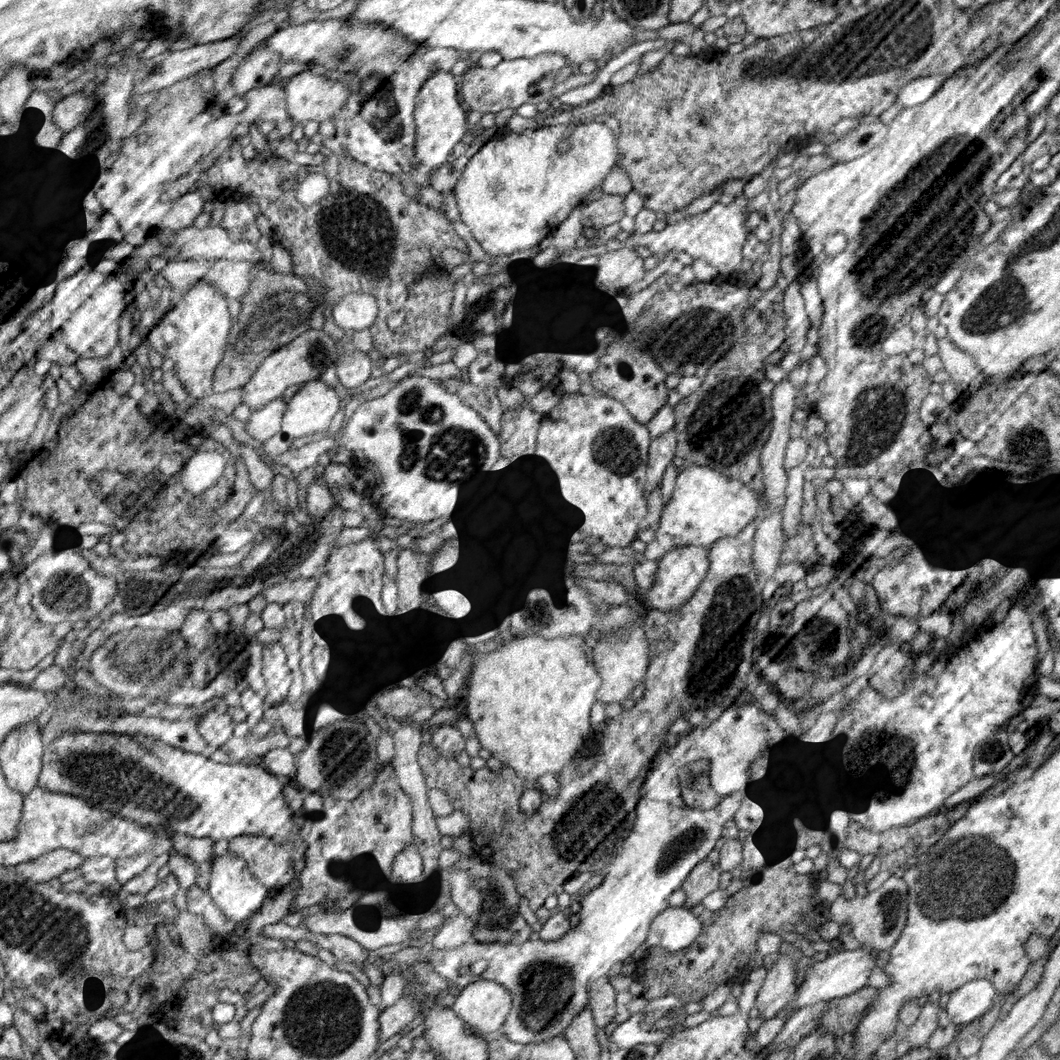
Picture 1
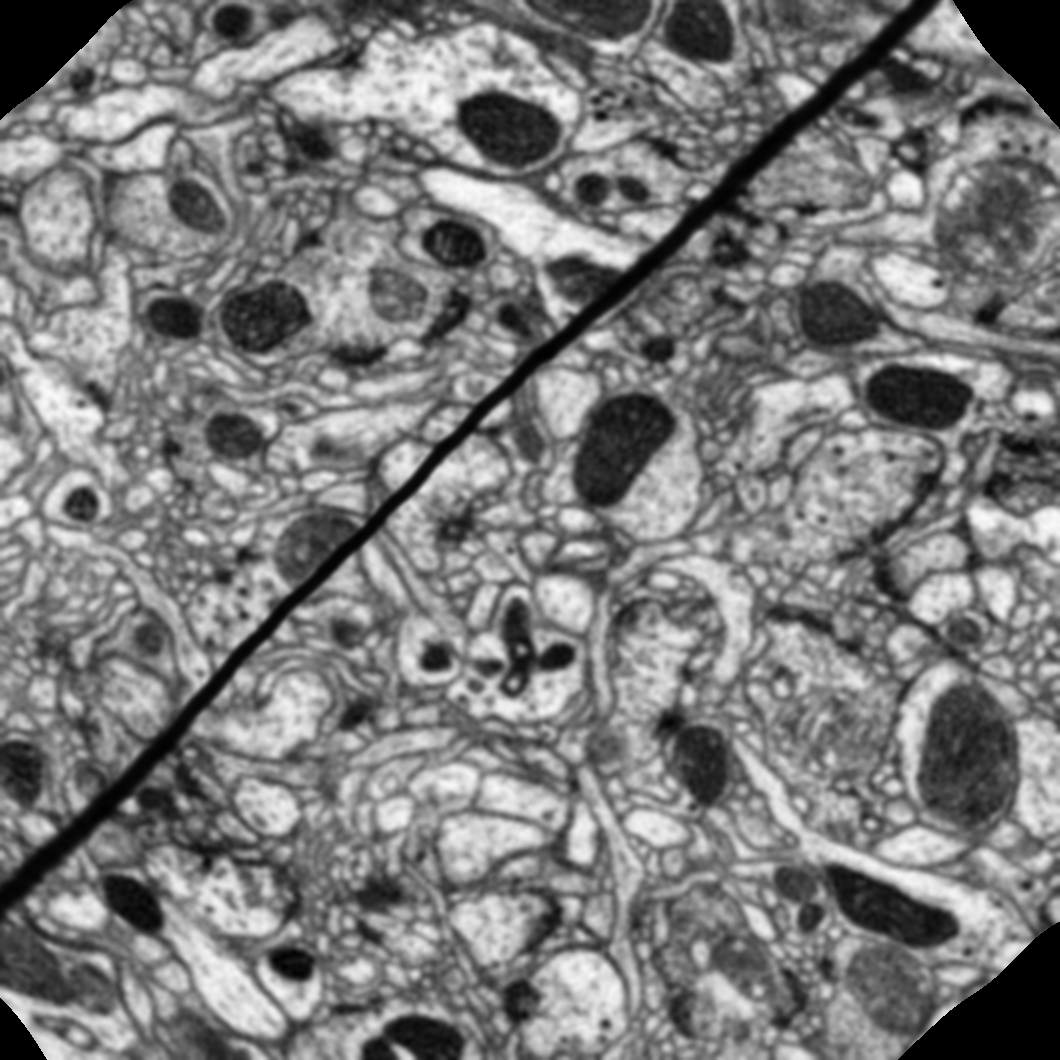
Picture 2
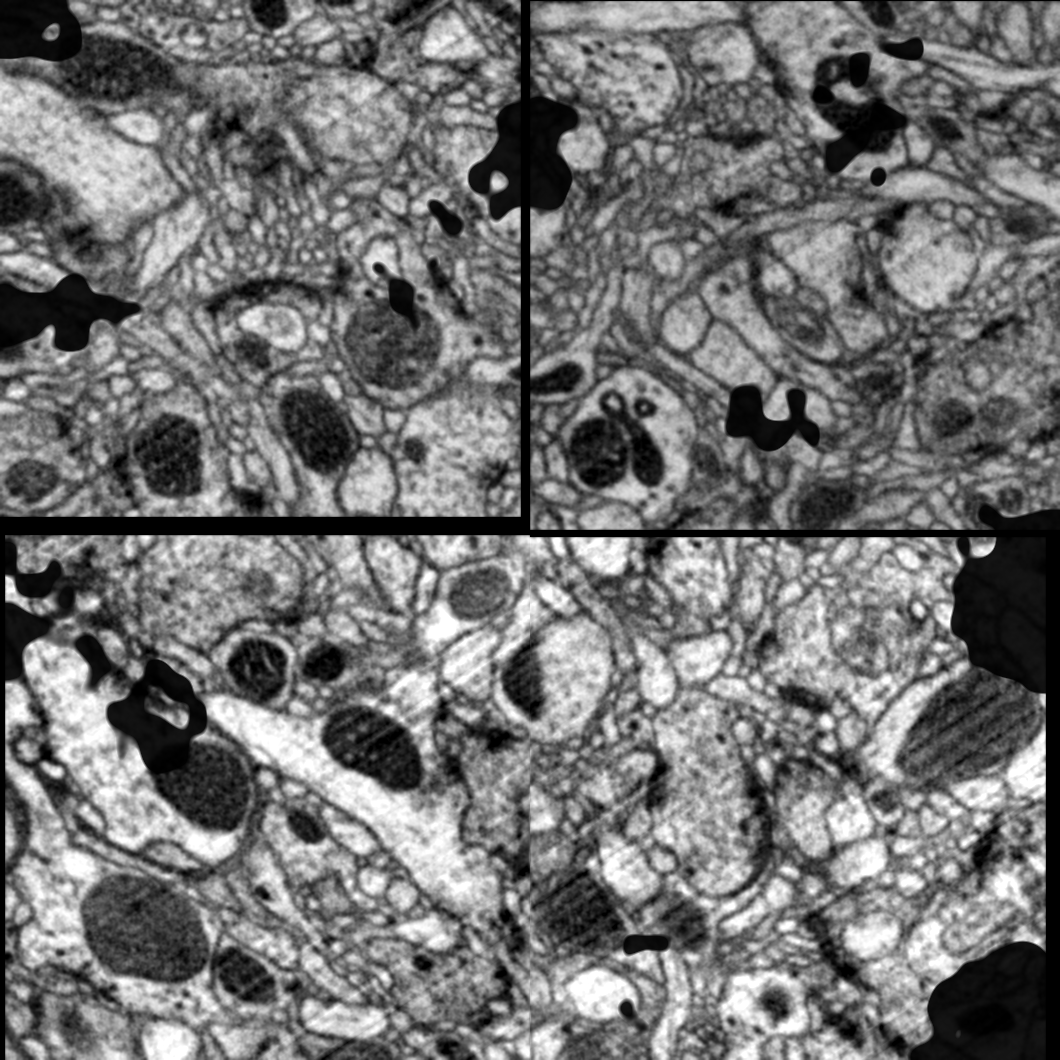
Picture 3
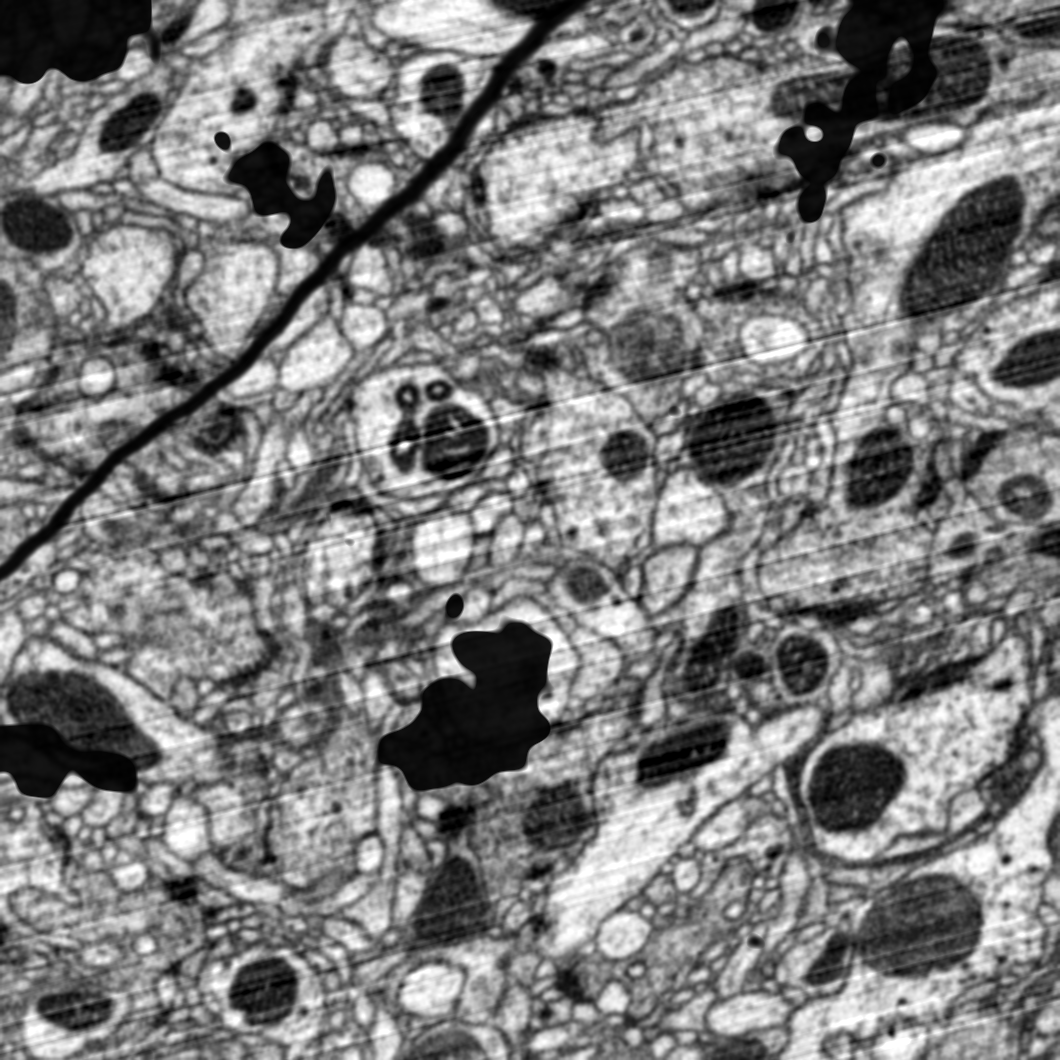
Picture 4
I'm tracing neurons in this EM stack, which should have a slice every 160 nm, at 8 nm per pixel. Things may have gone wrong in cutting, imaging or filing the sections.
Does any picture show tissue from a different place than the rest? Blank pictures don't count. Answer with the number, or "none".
none

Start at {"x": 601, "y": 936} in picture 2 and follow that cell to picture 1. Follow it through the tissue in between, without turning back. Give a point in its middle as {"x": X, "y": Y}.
{"x": 194, "y": 333}

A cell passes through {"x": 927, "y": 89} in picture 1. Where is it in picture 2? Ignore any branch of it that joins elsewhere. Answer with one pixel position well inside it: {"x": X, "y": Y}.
{"x": 2, "y": 512}

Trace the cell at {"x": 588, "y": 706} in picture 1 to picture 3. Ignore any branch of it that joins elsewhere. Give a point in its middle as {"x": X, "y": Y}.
{"x": 540, "y": 677}

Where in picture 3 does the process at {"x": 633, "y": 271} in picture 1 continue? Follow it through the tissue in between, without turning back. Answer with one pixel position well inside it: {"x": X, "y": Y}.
{"x": 401, "y": 346}

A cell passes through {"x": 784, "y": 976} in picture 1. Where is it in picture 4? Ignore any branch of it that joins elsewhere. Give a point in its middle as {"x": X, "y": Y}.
{"x": 729, "y": 982}

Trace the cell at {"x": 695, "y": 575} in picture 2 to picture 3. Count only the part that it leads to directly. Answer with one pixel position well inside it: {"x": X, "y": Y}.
{"x": 696, "y": 660}

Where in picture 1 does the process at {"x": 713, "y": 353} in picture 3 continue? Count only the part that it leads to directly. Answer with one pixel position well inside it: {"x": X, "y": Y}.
{"x": 309, "y": 413}

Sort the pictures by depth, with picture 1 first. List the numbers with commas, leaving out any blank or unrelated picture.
1, 4, 3, 2

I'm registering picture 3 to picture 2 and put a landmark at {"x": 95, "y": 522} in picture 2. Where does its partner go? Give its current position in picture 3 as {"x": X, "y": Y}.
{"x": 216, "y": 193}

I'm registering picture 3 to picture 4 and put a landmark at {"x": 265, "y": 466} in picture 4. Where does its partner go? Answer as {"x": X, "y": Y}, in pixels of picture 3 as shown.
{"x": 783, "y": 477}

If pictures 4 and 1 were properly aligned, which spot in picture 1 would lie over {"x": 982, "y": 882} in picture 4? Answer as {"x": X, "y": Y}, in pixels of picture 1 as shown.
{"x": 1022, "y": 826}

